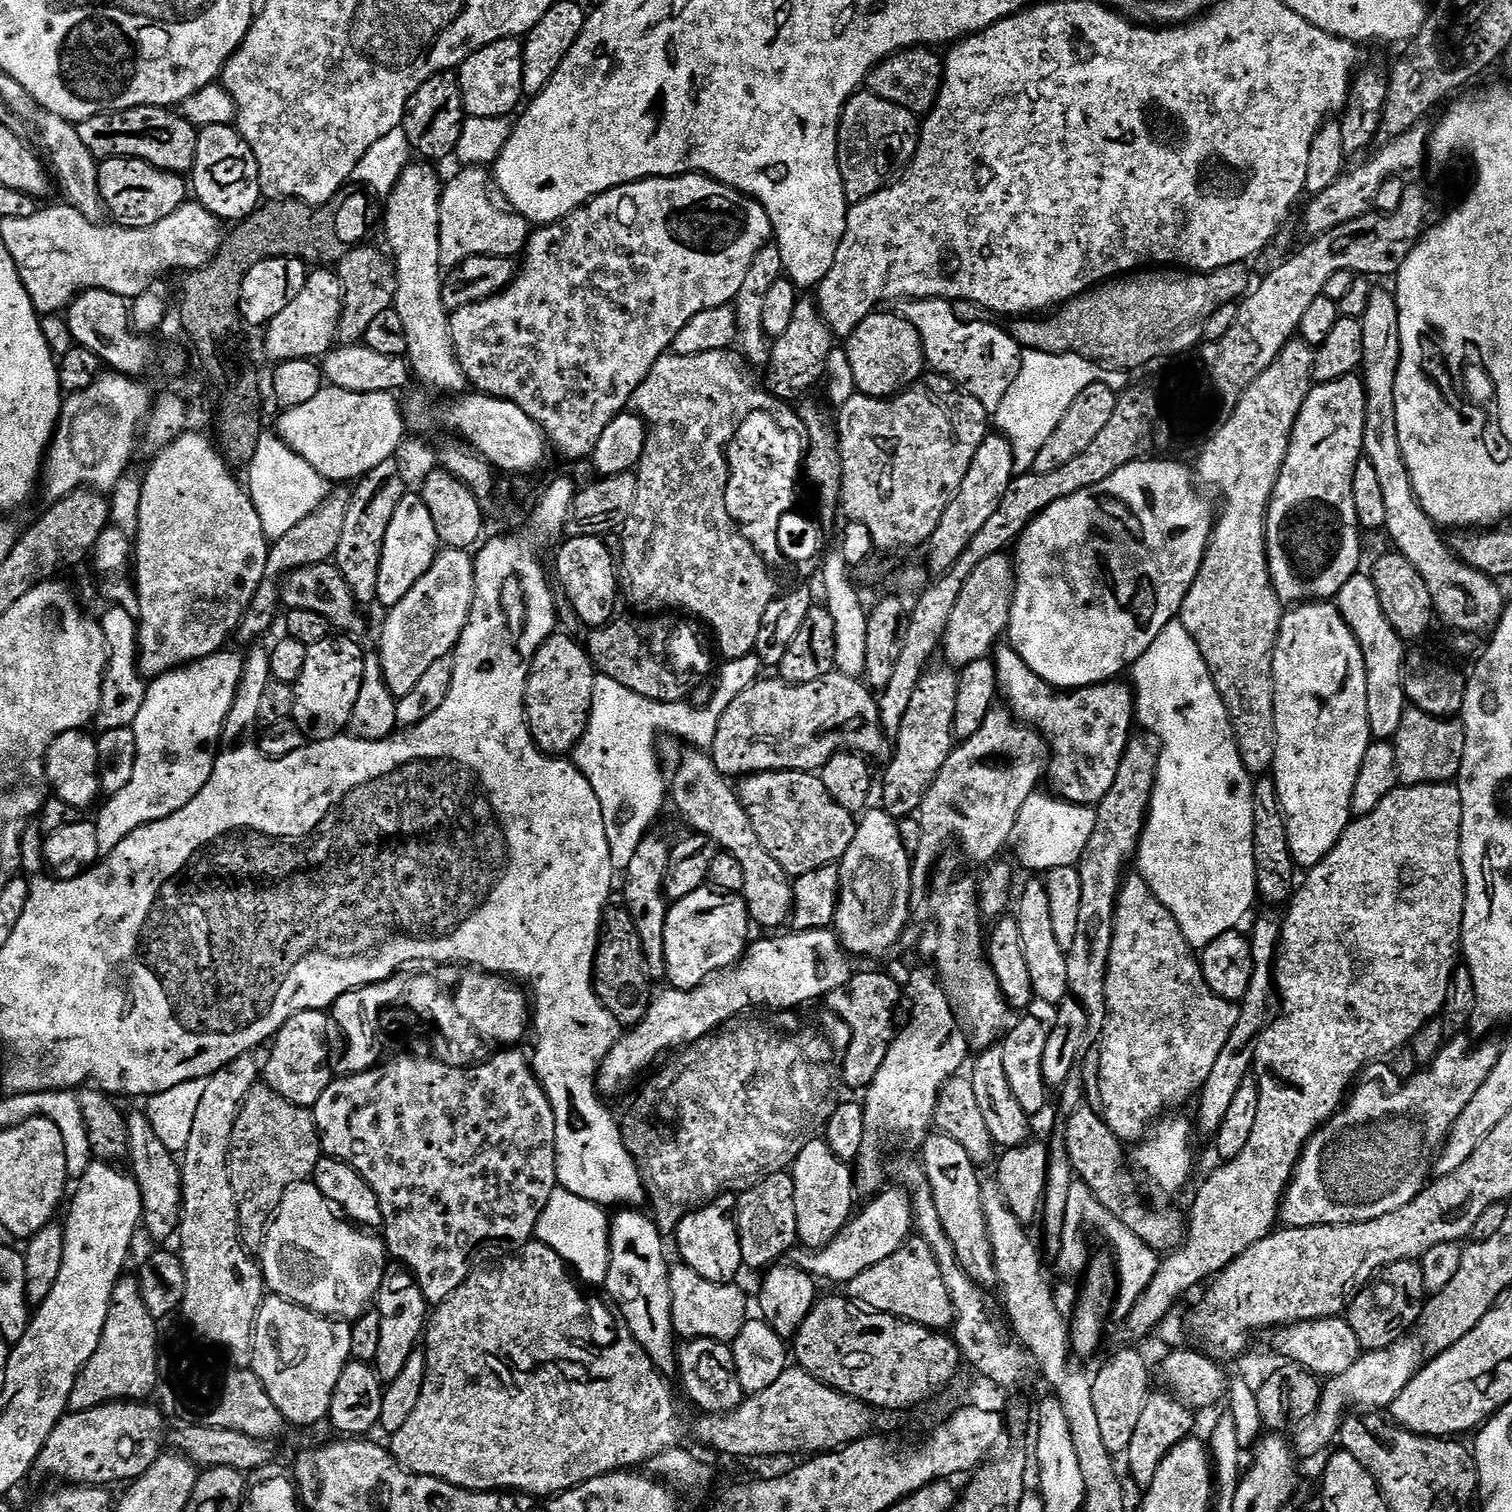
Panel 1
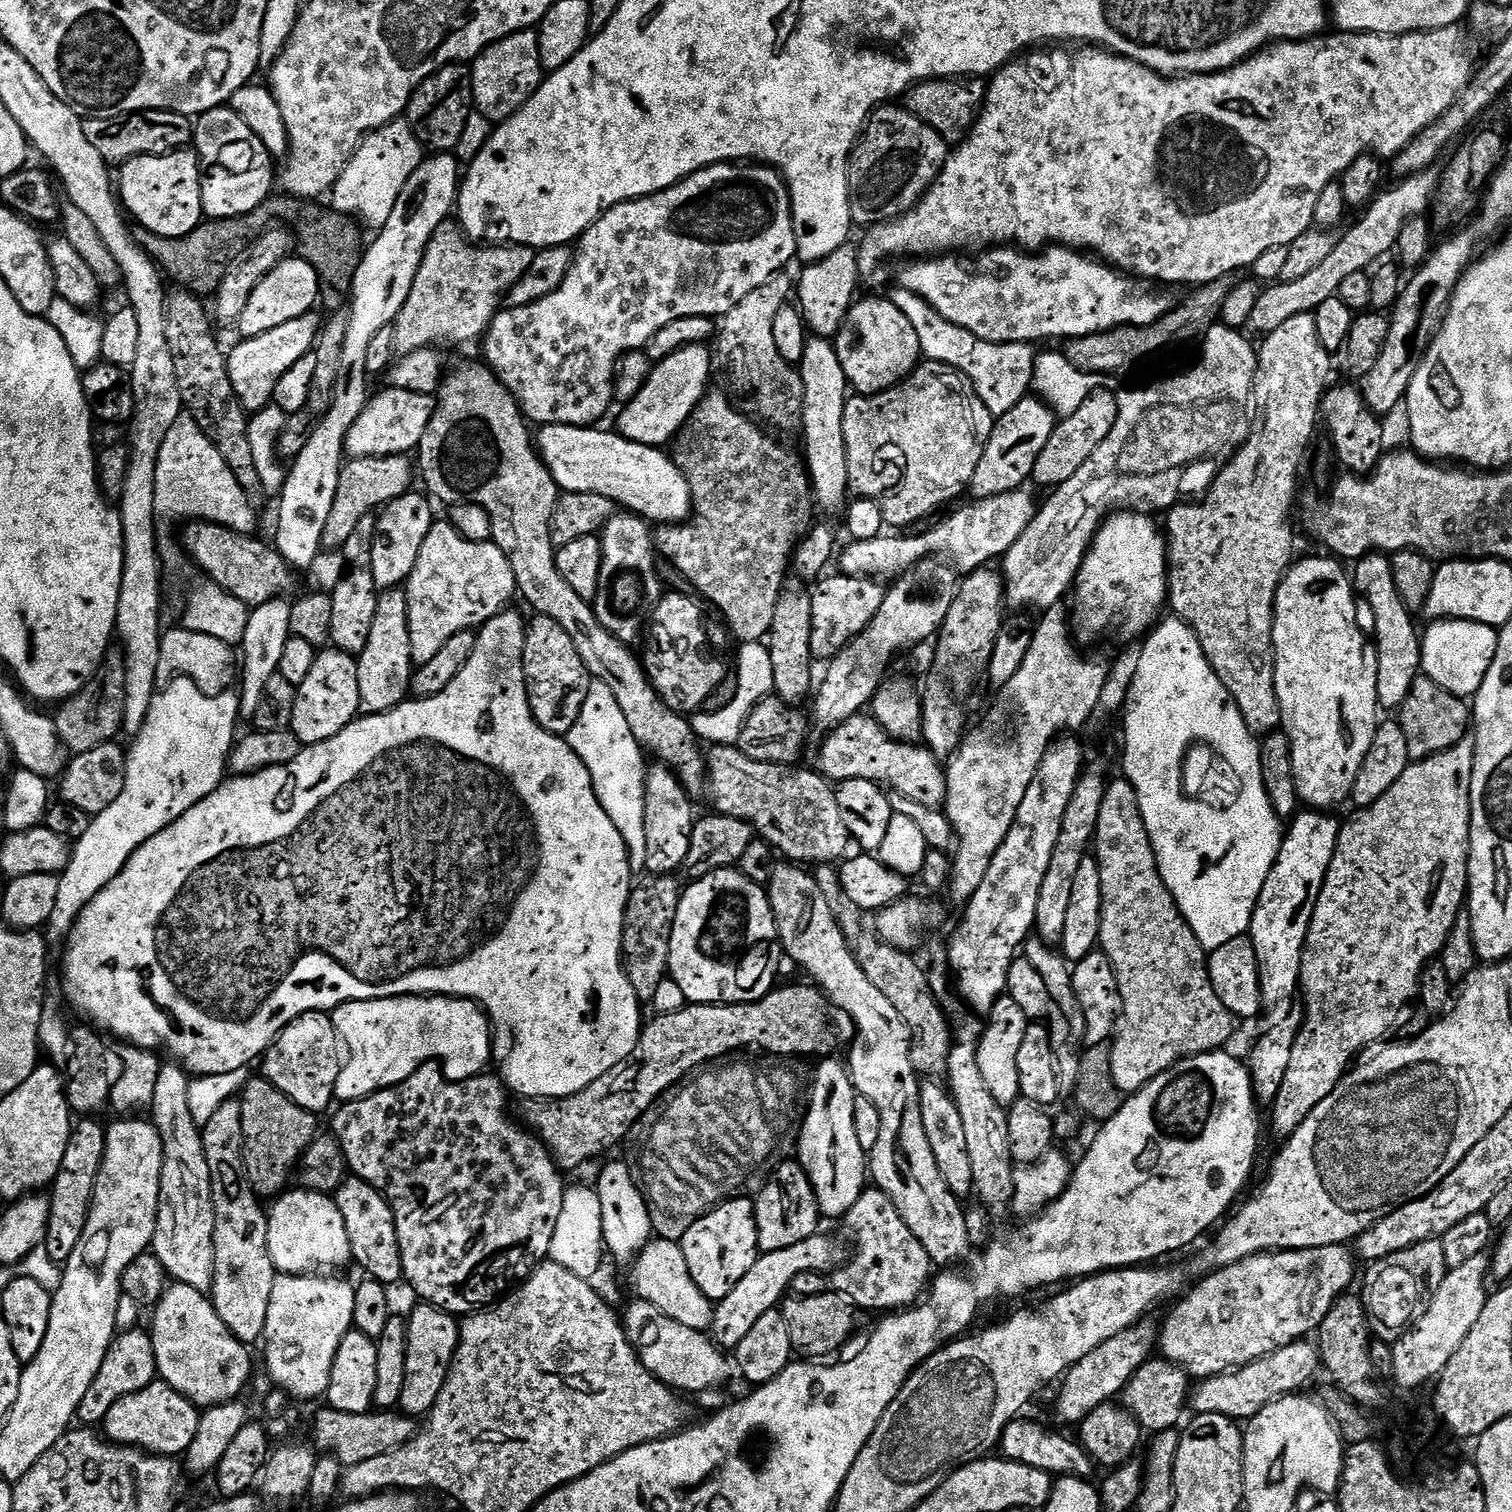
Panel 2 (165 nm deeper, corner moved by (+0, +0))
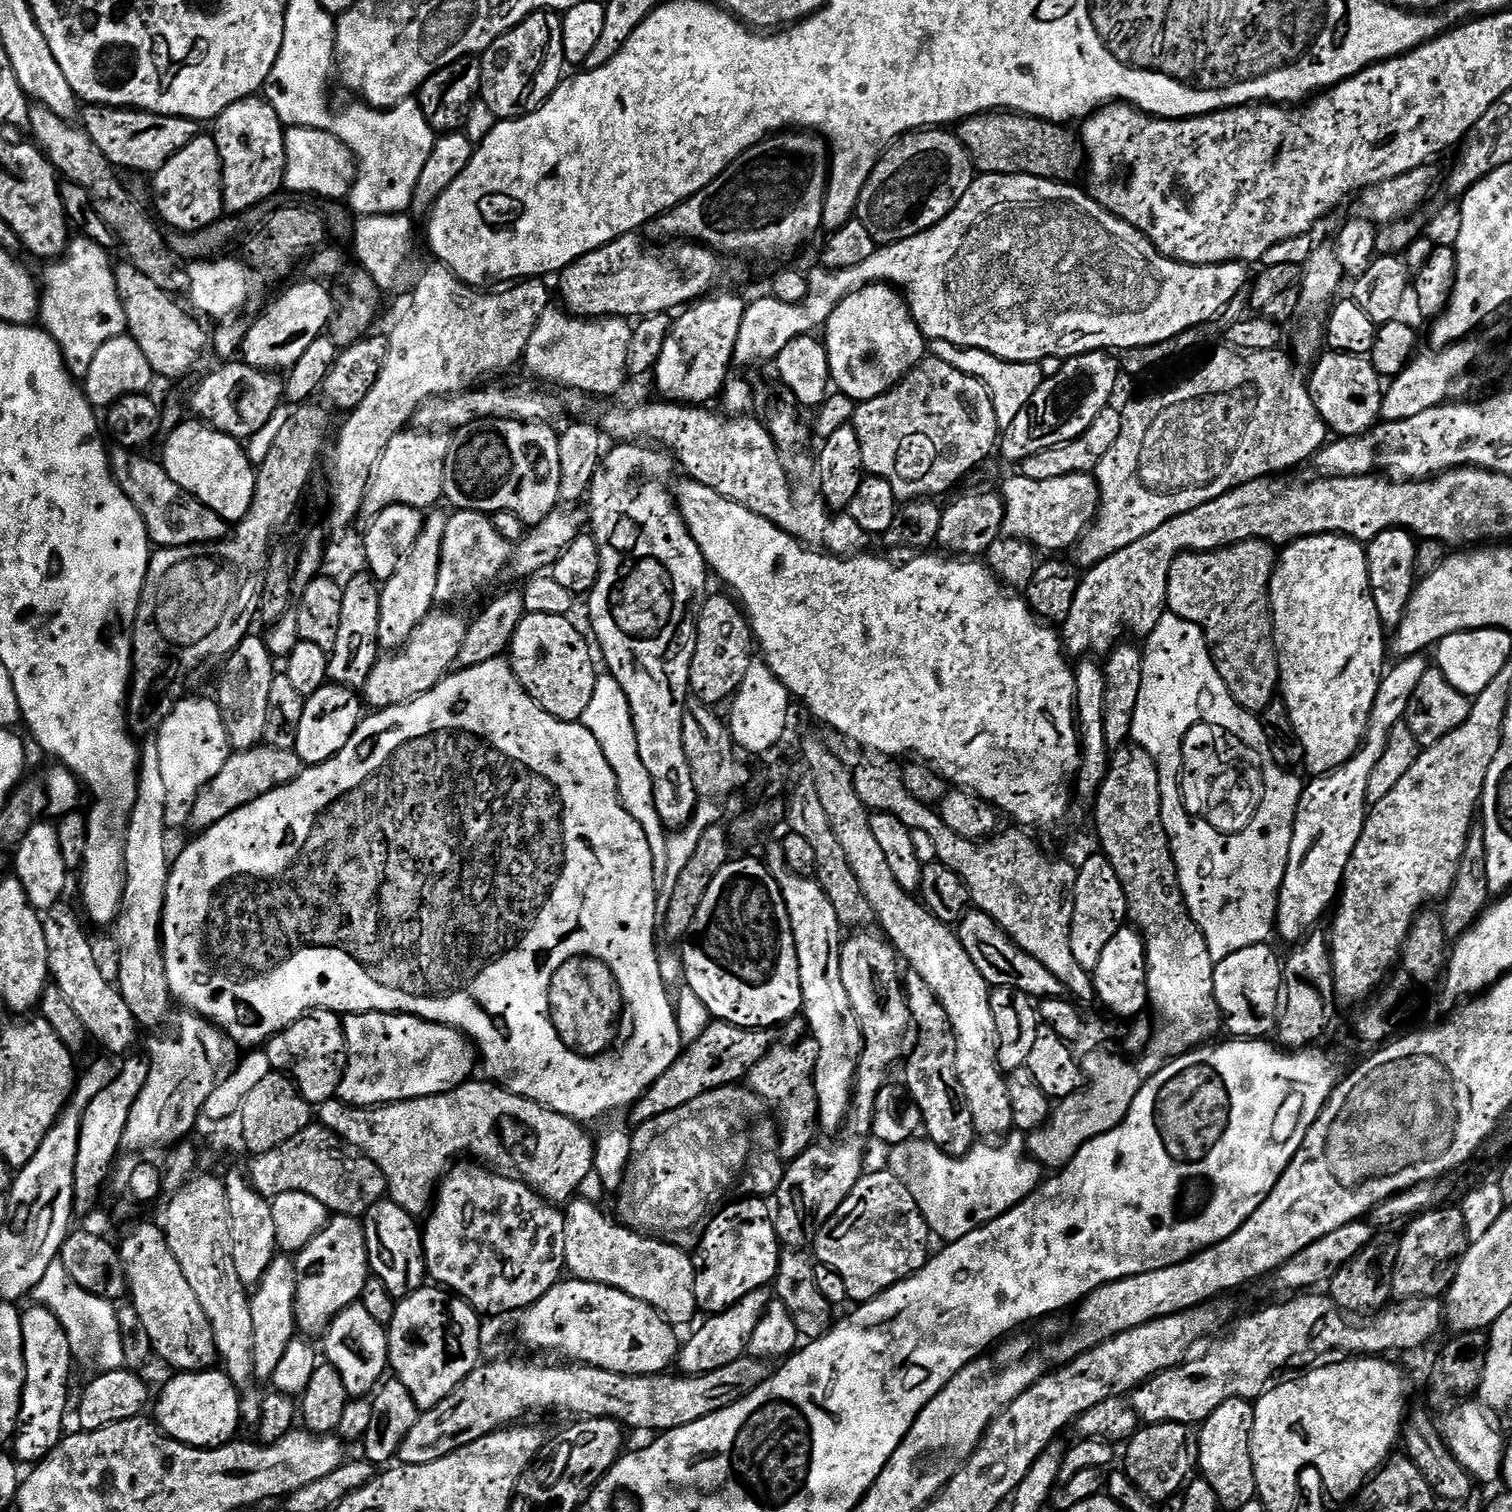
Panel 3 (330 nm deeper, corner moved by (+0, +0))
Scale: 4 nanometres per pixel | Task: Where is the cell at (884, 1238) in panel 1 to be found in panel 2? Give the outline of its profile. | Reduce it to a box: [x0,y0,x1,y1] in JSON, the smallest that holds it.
[710,1234,846,1350]

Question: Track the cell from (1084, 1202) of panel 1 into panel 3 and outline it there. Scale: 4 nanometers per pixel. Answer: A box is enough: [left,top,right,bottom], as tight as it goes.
[889,1134,1044,1244]

